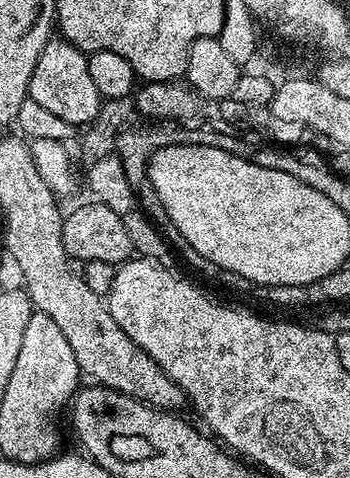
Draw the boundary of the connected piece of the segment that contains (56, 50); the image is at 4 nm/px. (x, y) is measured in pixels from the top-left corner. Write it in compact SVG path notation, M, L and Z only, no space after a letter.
M63 37L49 39L42 49L30 77L28 98L42 105L47 112L75 125L90 124L102 104L98 89L94 89L94 80L90 77L88 55Z

